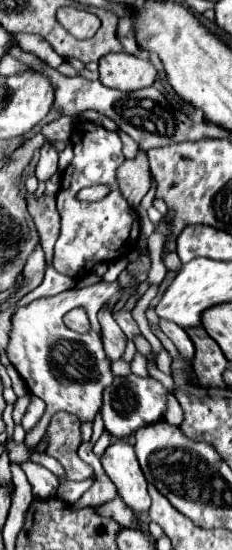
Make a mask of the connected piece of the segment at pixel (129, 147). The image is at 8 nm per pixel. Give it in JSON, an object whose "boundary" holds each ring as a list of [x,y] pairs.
{"boundary":[[[119,131],[119,135],[121,135],[121,139],[123,139],[123,153],[125,153],[129,159],[133,159],[133,155],[137,155],[137,151],[139,151],[139,145],[137,145],[127,133]]]}

